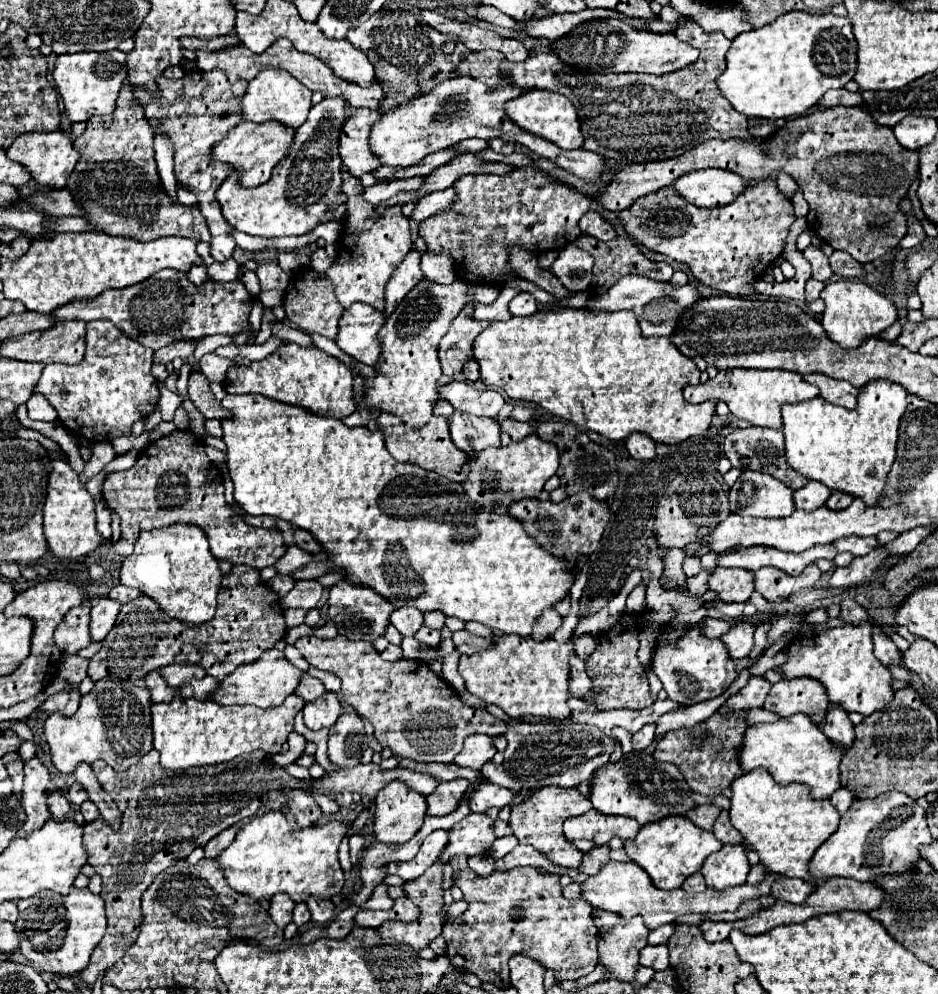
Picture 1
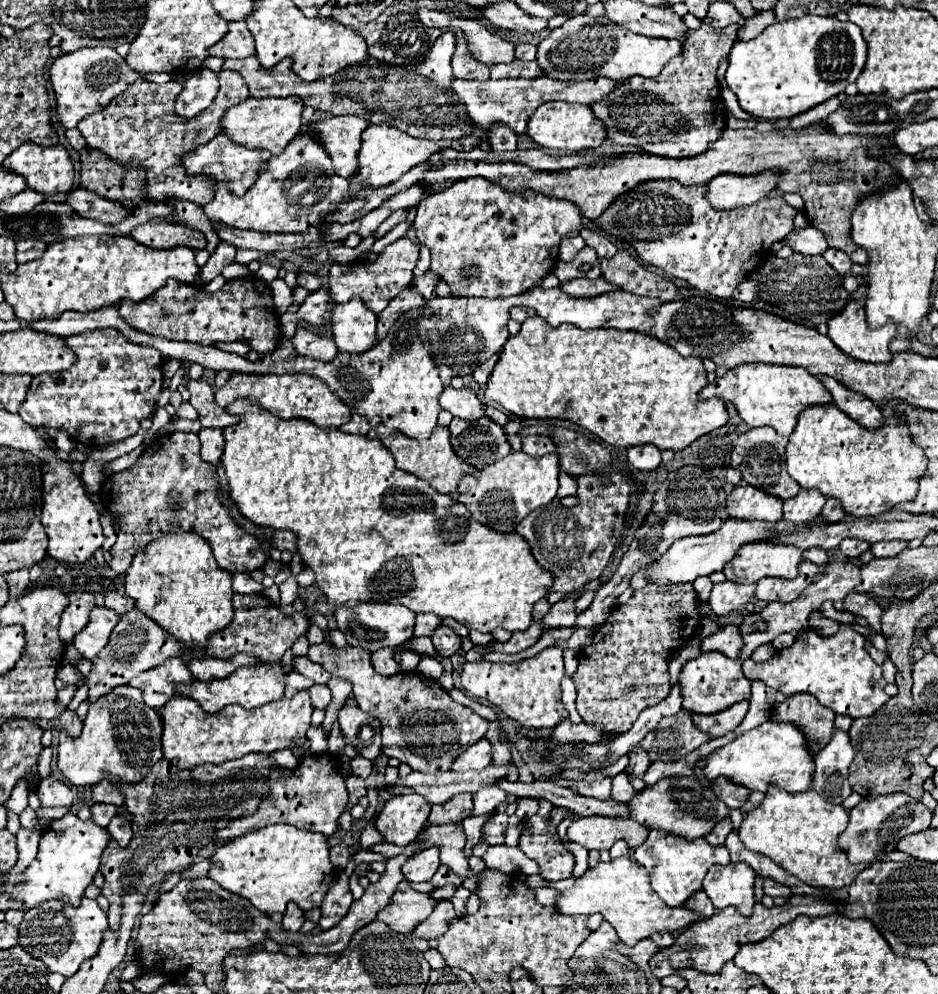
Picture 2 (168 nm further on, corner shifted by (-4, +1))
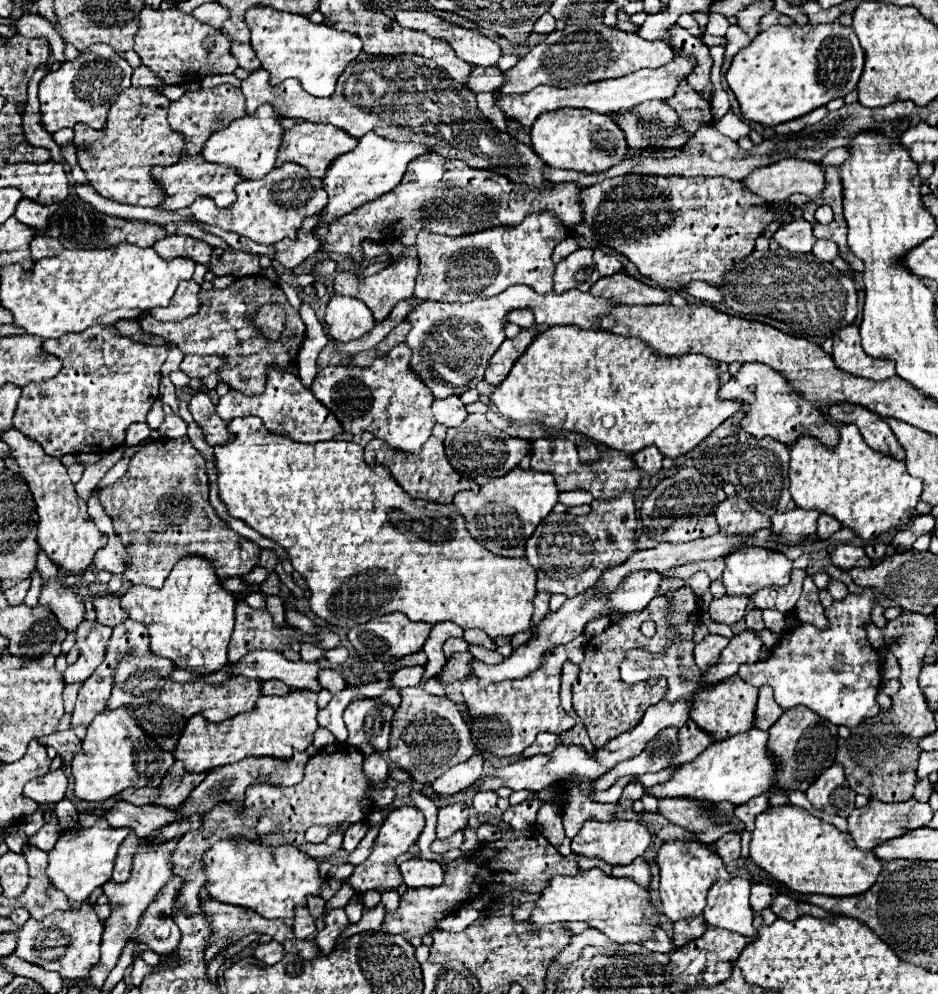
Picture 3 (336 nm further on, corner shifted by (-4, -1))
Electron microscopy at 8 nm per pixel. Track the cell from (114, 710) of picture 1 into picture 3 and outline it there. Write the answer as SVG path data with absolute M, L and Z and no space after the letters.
M132 705L106 709L88 725L82 753L72 757L70 769L76 781L74 793L84 801L106 801L128 787L158 787L172 763L172 753L158 747L158 743L138 725Z

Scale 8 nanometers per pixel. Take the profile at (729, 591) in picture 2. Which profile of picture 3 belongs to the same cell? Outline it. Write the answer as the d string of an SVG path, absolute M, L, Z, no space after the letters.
M724 595L720 599L712 599L710 603L710 617L718 623L732 625L740 621L746 613L748 597L744 595Z

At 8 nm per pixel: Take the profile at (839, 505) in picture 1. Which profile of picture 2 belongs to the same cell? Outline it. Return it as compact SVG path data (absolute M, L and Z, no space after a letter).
M828 499L828 501L826 501L826 505L824 505L824 509L822 509L824 521L828 521L828 523L838 523L844 515L846 515L846 513L844 513L840 501L836 501L836 499Z

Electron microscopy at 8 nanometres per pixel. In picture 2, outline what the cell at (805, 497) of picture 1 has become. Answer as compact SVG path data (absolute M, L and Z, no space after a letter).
M802 489L796 497L786 499L782 513L784 521L792 521L792 525L804 525L804 521L812 521L812 517L818 517L826 499L816 489Z

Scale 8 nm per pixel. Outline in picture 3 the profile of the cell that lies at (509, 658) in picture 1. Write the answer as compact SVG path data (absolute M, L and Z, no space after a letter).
M556 647L554 651L544 655L542 665L534 673L522 679L508 679L490 683L486 687L480 687L480 679L476 675L468 675L462 681L462 695L472 711L472 739L476 743L476 751L492 753L498 757L512 757L532 745L538 733L564 733L574 725L574 719L566 715L560 705L558 693L560 671L566 659L566 649Z

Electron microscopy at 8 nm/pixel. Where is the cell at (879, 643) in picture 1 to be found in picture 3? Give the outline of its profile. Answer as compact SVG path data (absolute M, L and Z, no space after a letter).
M830 579L828 593L832 595L832 599L834 599L834 601L842 601L842 599L844 599L844 595L848 595L848 587L846 587L842 581L838 581L838 579Z

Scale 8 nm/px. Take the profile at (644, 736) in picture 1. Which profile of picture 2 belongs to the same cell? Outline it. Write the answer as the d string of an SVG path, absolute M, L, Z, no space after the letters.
M636 749L636 751L632 751L630 755L630 763L628 763L628 767L624 769L624 773L628 775L628 777L644 777L644 773L646 773L646 769L648 769L648 765L650 765L650 759L648 759L648 753L644 753L644 749Z

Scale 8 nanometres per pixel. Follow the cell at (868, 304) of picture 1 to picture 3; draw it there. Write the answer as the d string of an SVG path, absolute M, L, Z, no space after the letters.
M848 325L844 329L840 329L834 337L834 363L852 373L852 375L860 375L860 377L868 377L868 379L888 379L892 377L894 371L894 361L892 359L874 359L870 355L864 353L864 349L860 347L860 329L858 325Z

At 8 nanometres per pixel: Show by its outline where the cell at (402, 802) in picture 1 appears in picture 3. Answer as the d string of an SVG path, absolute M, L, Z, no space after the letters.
M402 805L398 809L392 809L388 813L388 817L384 819L382 827L380 827L380 833L378 833L378 839L376 839L376 845L372 849L372 855L356 865L354 873L346 879L346 883L352 885L352 889L356 893L364 893L368 889L376 889L376 891L384 891L384 889L398 889L398 885L402 883L402 875L394 863L394 859L400 855L400 853L406 853L408 847L412 843L416 843L418 835L422 833L424 829L424 815L418 807L412 807L412 805Z

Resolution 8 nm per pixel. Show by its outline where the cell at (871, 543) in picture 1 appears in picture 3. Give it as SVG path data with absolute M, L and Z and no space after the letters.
M838 545L832 553L832 563L840 569L852 569L852 567L870 567L870 559L866 557L862 547L854 547L854 545Z

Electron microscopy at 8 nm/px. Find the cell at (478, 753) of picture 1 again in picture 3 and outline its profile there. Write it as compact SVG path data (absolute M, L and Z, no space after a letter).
M476 753L468 761L458 763L456 767L448 769L440 779L436 779L436 783L432 783L432 787L442 797L464 791L482 777L482 765L484 765L484 757L482 753Z

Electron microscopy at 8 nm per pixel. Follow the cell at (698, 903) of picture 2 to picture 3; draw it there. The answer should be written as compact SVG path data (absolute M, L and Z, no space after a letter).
M696 915L696 917L690 917L690 919L680 919L674 923L674 947L682 947L684 943L704 935L706 931L706 919L702 915Z

